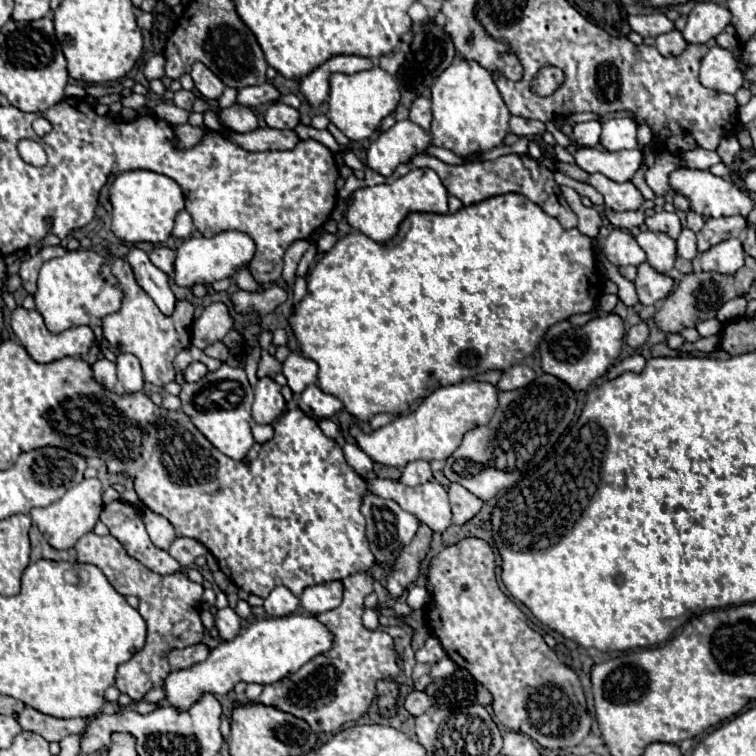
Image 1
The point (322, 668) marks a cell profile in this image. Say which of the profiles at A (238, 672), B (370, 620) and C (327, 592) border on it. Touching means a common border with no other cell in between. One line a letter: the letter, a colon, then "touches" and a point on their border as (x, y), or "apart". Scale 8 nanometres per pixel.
A: touches (312, 657)
B: touches (364, 625)
C: touches (338, 605)

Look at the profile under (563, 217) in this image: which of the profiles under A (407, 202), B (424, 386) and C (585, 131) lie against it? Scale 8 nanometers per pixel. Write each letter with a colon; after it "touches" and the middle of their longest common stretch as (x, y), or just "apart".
A: touches (435, 173)
B: touches (527, 199)
C: apart

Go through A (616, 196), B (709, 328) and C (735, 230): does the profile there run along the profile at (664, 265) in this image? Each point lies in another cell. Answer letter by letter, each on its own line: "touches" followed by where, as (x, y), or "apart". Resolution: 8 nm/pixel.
A: apart
B: apart
C: apart

